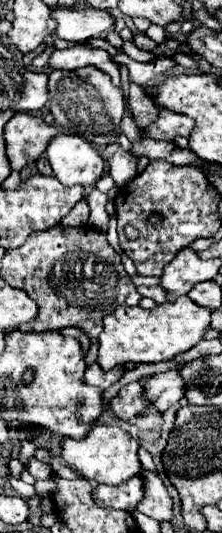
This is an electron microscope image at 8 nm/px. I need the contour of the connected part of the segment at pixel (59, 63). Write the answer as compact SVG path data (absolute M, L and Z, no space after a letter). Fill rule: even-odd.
M85 45L85 47L69 47L69 49L57 49L51 59L49 59L49 67L51 69L79 69L79 67L85 67L85 65L95 65L99 67L101 71L109 73L113 83L118 88L122 88L121 79L119 79L119 67L111 61L109 53L105 49L95 49L91 45Z

